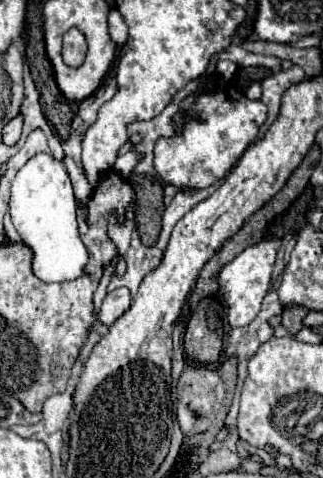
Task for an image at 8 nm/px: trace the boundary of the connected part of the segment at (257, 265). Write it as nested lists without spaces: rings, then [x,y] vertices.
[[[281,238],[261,240],[261,242],[245,248],[233,262],[229,262],[221,270],[221,274],[219,274],[219,292],[225,298],[229,324],[233,328],[235,326],[247,326],[259,314],[261,302],[263,302],[263,298],[269,290],[271,272],[273,272],[273,264],[277,260],[277,250],[279,248],[281,248]]]

